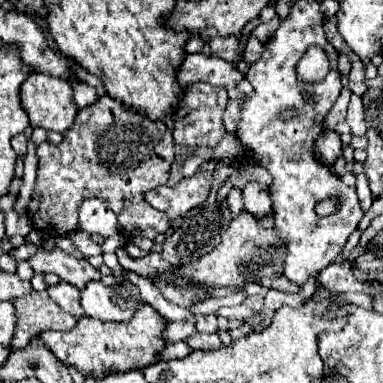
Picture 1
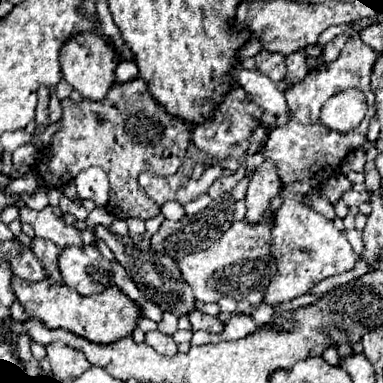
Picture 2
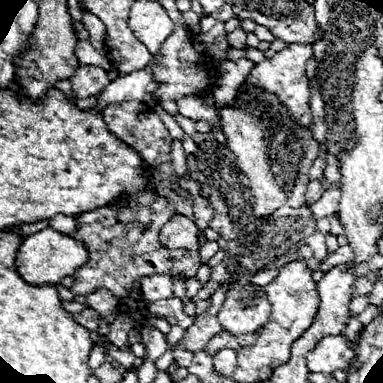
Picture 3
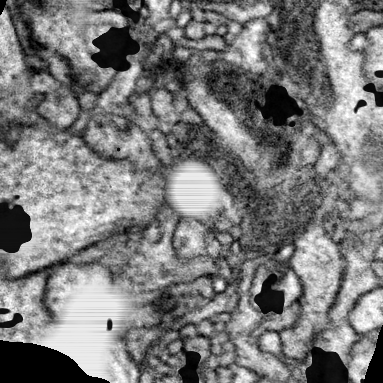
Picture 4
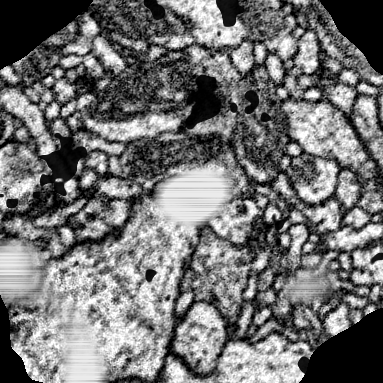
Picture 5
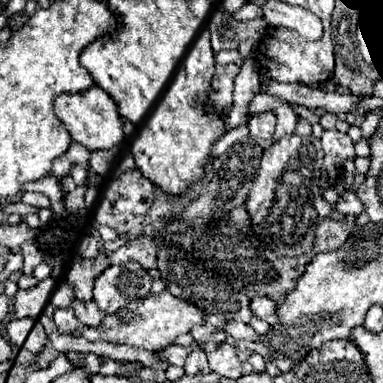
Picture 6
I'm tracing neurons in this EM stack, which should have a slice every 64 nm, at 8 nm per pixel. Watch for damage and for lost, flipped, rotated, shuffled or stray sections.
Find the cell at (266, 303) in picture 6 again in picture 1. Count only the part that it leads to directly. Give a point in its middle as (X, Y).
(242, 312)

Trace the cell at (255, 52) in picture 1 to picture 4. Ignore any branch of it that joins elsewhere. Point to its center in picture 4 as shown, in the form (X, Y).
(43, 83)

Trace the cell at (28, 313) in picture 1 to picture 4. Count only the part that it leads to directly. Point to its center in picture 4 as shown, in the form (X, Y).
(271, 341)

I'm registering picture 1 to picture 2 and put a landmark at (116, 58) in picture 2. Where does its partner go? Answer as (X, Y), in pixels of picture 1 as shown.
(78, 88)

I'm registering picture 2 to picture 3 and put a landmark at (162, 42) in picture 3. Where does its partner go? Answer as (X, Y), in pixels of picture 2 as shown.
(330, 127)

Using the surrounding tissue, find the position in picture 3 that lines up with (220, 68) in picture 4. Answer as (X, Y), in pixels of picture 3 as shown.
(253, 81)

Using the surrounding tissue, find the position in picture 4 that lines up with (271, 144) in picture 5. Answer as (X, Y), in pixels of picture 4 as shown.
(277, 227)

